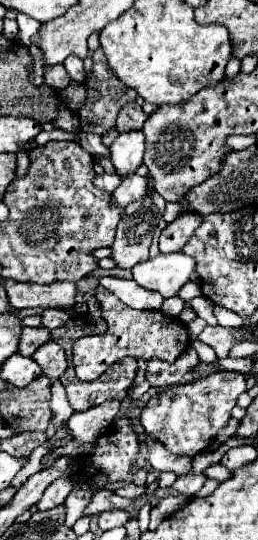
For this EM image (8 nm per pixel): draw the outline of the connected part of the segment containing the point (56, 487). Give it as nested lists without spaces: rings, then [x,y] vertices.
[[[60,477],[58,481],[50,483],[50,487],[44,491],[44,495],[42,495],[42,499],[38,501],[36,507],[38,507],[40,511],[54,509],[54,507],[58,507],[58,505],[62,505],[62,503],[66,501],[66,497],[68,497],[70,491],[72,491],[70,479],[68,479],[68,477]]]

